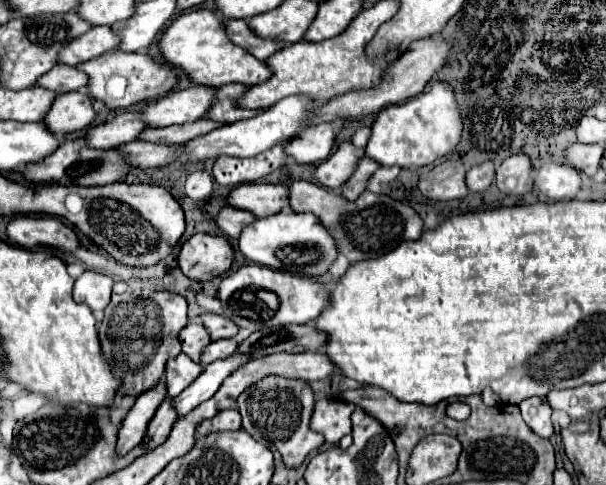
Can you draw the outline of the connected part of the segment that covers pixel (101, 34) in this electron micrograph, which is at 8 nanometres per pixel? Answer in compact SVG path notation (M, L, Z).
M91 27L85 35L79 35L77 39L69 41L69 45L59 51L59 63L77 65L95 59L97 55L115 49L117 41L119 37L113 35L109 27Z

